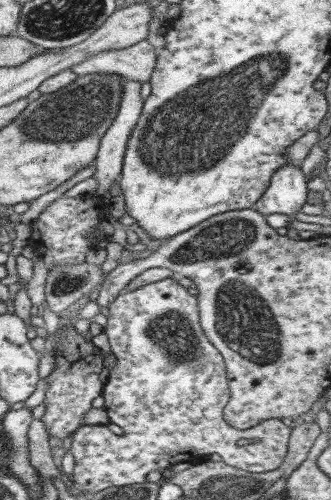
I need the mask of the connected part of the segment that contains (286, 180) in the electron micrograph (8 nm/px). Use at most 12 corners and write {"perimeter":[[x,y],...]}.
{"perimeter":[[300,163],[276,170],[253,210],[294,216],[307,202]]}

